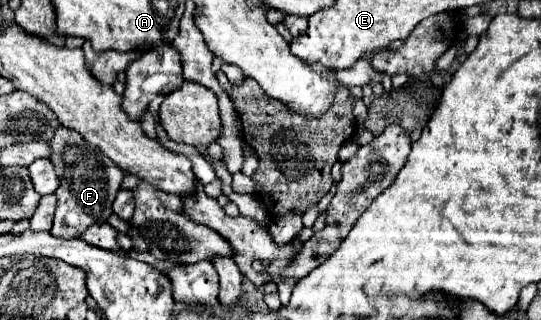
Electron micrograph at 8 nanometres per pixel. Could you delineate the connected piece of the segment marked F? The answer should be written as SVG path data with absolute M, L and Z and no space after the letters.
M59 126L55 130L55 136L51 142L51 162L55 166L55 172L61 180L61 186L57 188L57 210L51 234L57 238L81 238L81 234L99 222L107 222L113 214L111 204L121 188L123 170L115 166L103 152L99 152L95 146L83 140L81 134L75 134L71 128Z

